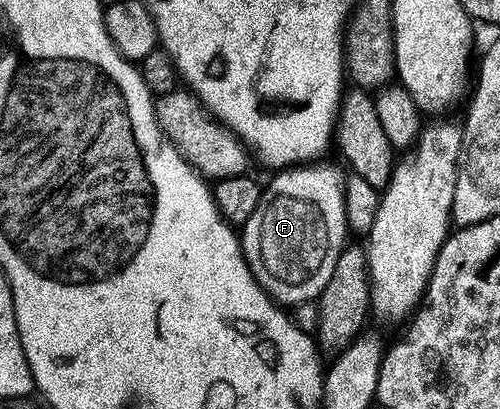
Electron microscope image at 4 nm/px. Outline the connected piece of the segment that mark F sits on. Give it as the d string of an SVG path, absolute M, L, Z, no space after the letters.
M325 162L307 163L277 171L272 176L274 178L269 184L263 187L261 204L257 206L256 211L252 212L252 216L250 216L240 228L239 242L246 263L248 263L254 277L257 278L258 283L260 283L262 290L265 291L274 302L277 302L278 305L284 308L291 308L290 306L308 301L311 303L318 298L320 292L324 290L324 285L328 284L328 281L331 280L333 269L336 268L336 261L339 259L340 255L342 255L342 251L345 250L348 240L346 239L346 234L348 235L349 222L346 214L344 177L342 178L341 172L336 167L324 163Z

